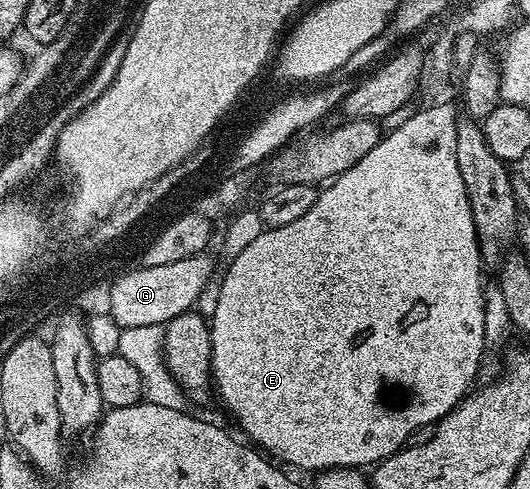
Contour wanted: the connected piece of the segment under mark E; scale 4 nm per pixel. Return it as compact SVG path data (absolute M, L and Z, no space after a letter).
M438 103L435 107L426 107L423 111L418 111L415 115L410 115L391 135L383 134L378 143L371 149L352 169L334 176L319 190L316 201L312 204L312 209L308 213L303 213L296 221L289 225L280 225L279 227L266 227L260 233L260 237L252 242L252 245L244 249L242 253L234 257L230 262L230 268L226 271L222 283L217 286L219 291L219 300L216 301L216 311L214 315L209 316L210 336L212 337L212 361L210 369L212 372L212 383L218 387L218 395L226 402L228 410L234 414L236 422L242 426L242 431L247 435L245 438L251 444L257 445L267 456L281 461L287 468L299 467L302 471L317 473L319 471L329 471L332 467L357 467L359 469L370 469L375 465L387 459L388 456L394 455L401 451L403 447L411 442L414 432L422 427L429 427L437 424L439 419L456 406L461 399L466 398L468 392L475 386L474 378L478 375L478 370L482 367L482 354L488 350L488 344L484 337L484 297L482 296L484 286L484 264L482 254L478 248L478 234L476 225L472 221L472 209L468 205L468 197L464 189L464 177L460 177L460 165L456 165L456 125L460 118L460 111L450 103Z

